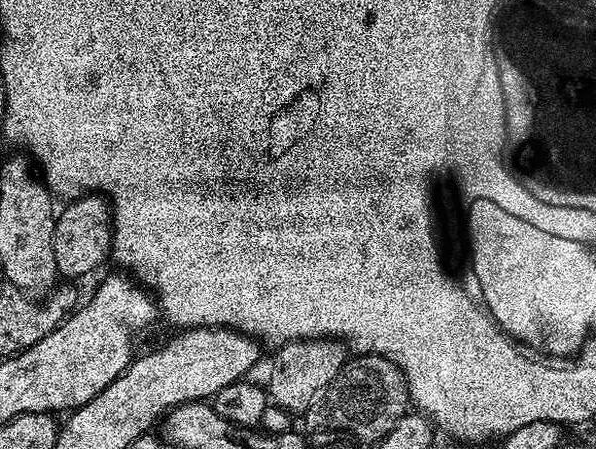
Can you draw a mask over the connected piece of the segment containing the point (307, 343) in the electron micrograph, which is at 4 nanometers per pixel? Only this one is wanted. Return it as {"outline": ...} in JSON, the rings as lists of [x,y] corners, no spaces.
{"outline":[[[307,338],[302,341],[287,342],[279,347],[270,366],[266,390],[269,399],[294,416],[303,415],[313,405],[324,389],[342,371],[347,361],[345,345],[337,339]]]}

